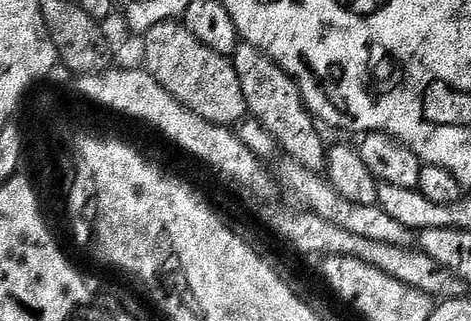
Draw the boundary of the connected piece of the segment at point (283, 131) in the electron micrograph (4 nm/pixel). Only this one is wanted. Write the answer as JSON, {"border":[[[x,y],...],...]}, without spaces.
{"border":[[[239,44],[232,54],[232,60],[249,116],[259,121],[274,137],[279,150],[289,160],[300,162],[306,169],[321,170],[326,163],[328,145],[327,142],[322,142],[322,137],[318,134],[319,122],[302,100],[298,84],[275,61],[271,61],[266,54],[252,45]]]}

